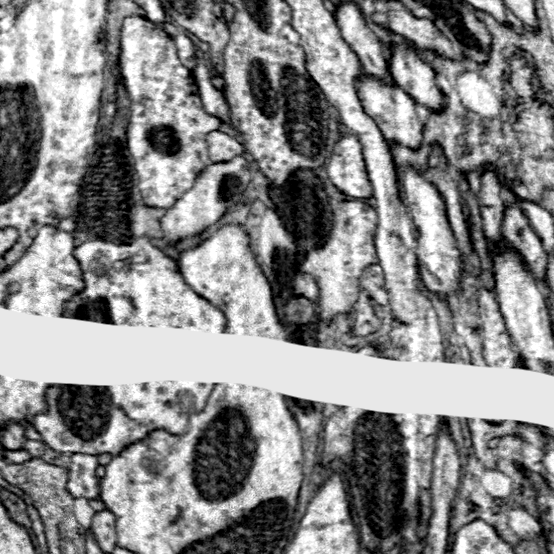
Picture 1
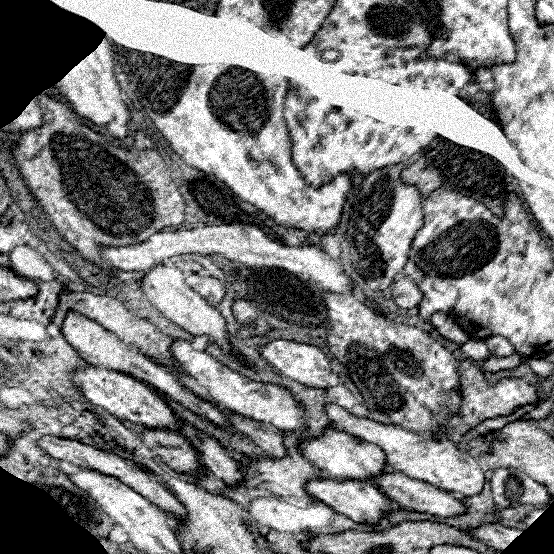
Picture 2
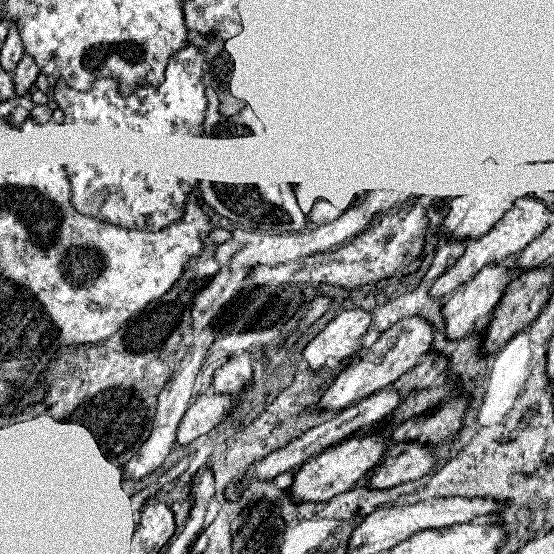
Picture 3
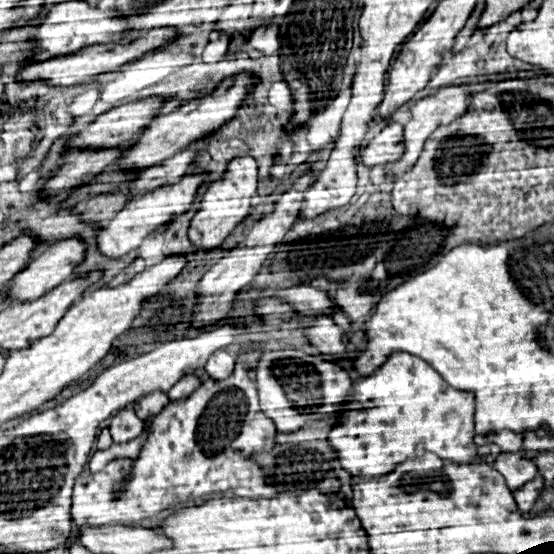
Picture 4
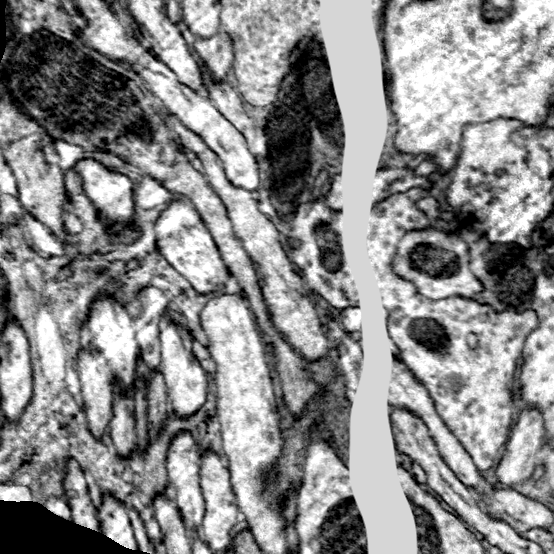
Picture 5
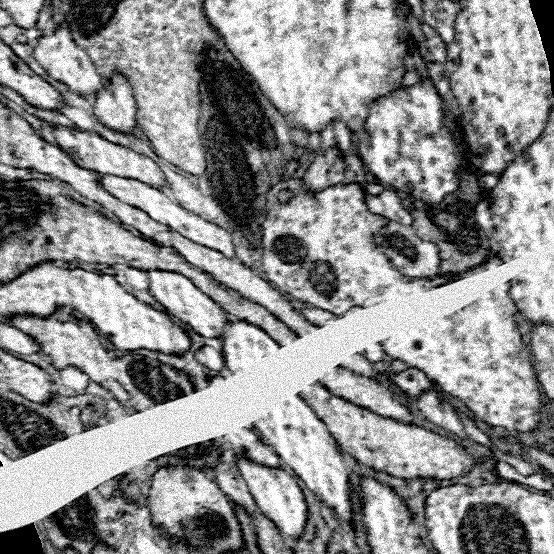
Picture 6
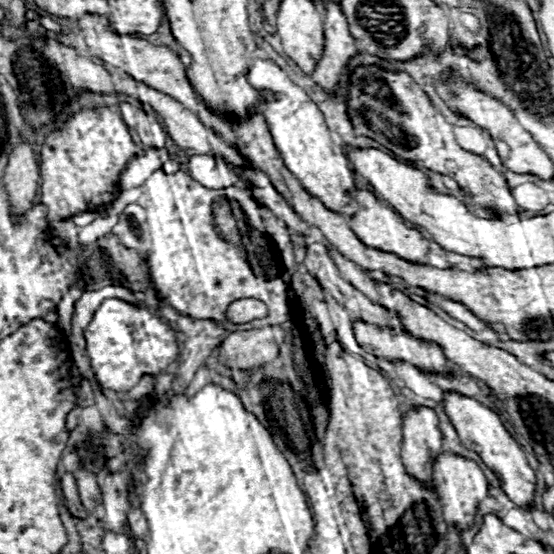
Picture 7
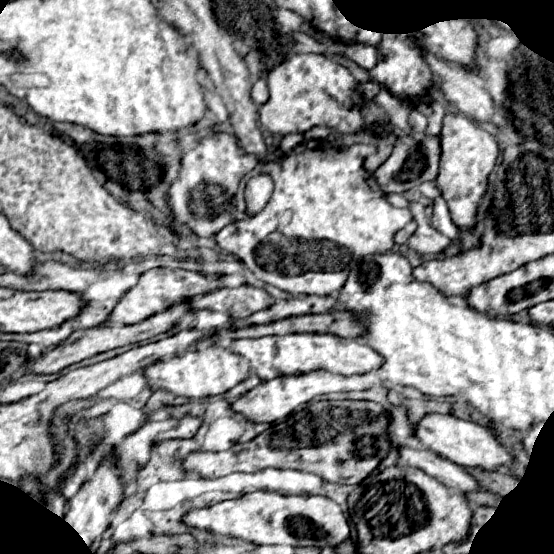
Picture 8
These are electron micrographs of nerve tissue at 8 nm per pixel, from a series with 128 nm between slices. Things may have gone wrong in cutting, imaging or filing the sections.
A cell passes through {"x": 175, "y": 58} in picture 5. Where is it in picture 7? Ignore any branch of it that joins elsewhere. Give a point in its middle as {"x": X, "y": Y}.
{"x": 383, "y": 342}

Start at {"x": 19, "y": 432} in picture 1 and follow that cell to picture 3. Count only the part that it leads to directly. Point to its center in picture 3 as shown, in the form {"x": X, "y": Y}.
{"x": 25, "y": 76}

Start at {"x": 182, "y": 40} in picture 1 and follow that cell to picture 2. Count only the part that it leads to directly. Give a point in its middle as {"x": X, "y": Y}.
{"x": 496, "y": 346}

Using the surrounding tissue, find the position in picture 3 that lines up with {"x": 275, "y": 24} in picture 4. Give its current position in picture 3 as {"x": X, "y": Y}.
{"x": 300, "y": 538}

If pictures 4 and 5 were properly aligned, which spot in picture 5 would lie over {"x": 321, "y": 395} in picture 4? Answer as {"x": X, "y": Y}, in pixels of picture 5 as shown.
{"x": 447, "y": 239}

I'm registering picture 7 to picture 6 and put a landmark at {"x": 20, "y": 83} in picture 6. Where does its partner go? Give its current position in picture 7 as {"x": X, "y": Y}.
{"x": 503, "y": 451}

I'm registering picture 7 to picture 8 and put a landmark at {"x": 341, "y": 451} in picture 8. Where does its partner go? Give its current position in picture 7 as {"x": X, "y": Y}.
{"x": 371, "y": 83}

